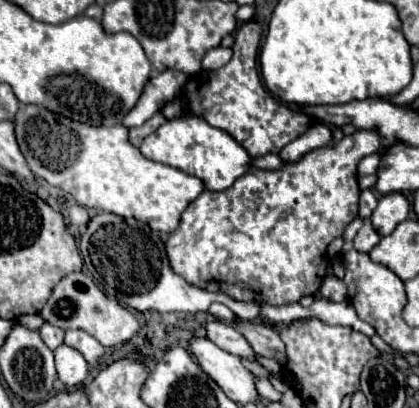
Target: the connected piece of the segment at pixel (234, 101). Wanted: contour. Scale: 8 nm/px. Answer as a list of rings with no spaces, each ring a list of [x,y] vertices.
[[[258,21],[242,23],[234,33],[234,55],[230,63],[216,71],[200,71],[190,75],[184,83],[184,115],[196,115],[208,121],[212,127],[230,133],[250,157],[262,157],[266,153],[280,153],[292,139],[300,137],[310,127],[310,117],[302,111],[294,111],[288,105],[274,99],[260,81],[256,69],[256,57],[260,47],[262,25]]]

